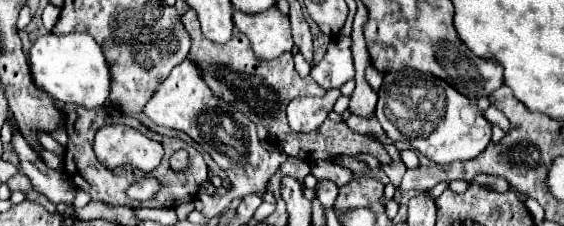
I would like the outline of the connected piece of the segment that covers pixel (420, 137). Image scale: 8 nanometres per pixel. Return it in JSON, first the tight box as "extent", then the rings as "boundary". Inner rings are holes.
{"extent":[376,69,492,163],"boundary":[[[412,69],[384,73],[380,107],[376,117],[392,141],[410,143],[416,151],[436,163],[468,161],[478,157],[492,139],[492,125],[482,111],[454,87],[434,75],[420,75]]]}

